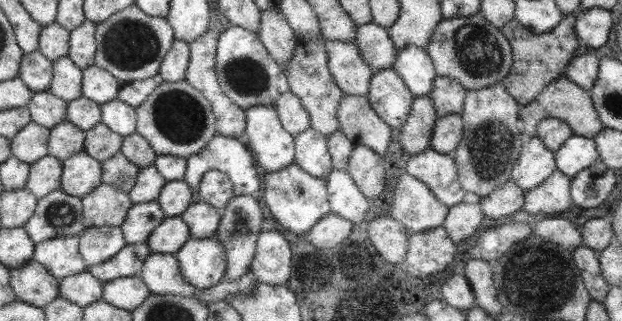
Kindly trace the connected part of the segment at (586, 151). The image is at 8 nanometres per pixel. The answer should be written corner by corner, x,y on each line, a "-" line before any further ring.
573,133
554,151
556,169
568,178
596,161
598,153
592,138

